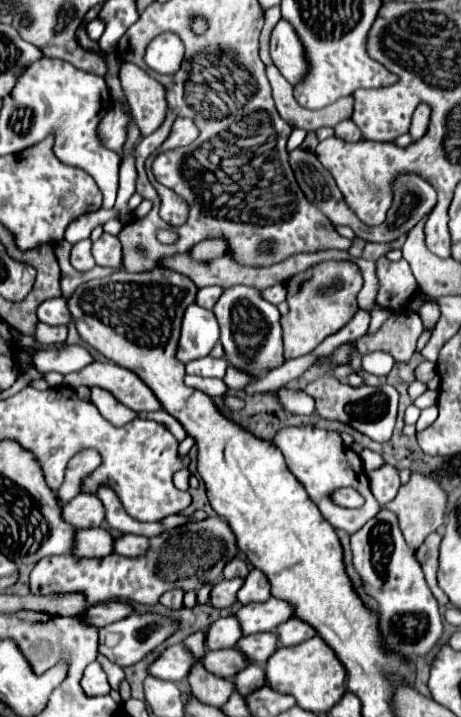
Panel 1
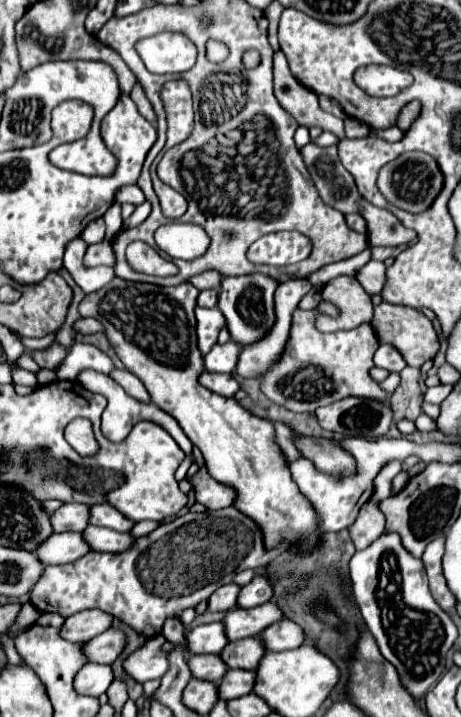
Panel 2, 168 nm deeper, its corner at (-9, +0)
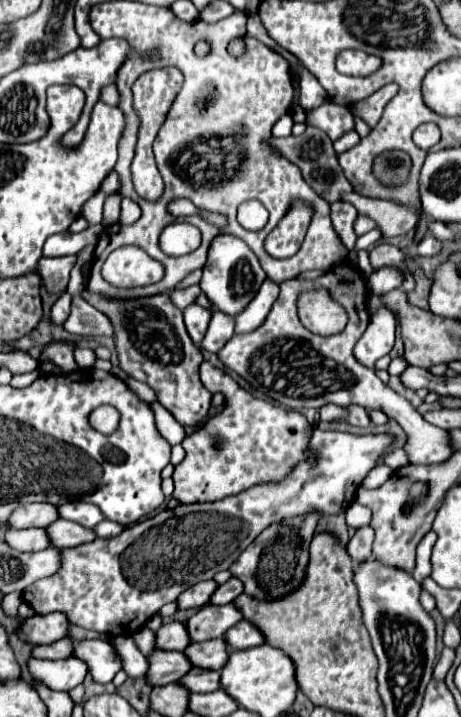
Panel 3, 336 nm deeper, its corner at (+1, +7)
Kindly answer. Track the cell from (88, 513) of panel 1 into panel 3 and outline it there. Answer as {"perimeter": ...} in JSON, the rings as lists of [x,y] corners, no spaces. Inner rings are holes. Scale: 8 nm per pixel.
{"perimeter":[[[39,502],[39,504],[25,504],[17,508],[9,516],[9,524],[13,528],[47,528],[59,518],[59,510],[55,504]]]}

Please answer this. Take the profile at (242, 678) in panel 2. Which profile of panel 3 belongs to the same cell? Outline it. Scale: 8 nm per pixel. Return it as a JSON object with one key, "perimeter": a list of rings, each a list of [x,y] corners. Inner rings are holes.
{"perimeter":[[[195,666],[193,670],[189,670],[189,674],[185,674],[181,684],[185,684],[189,692],[215,692],[221,688],[219,680],[221,680],[219,670],[205,670]]]}

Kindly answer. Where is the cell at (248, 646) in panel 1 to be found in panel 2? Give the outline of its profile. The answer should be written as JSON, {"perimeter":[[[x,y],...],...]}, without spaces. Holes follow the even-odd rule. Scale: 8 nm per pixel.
{"perimeter":[[[255,637],[243,639],[243,641],[233,641],[223,647],[223,653],[219,655],[229,669],[249,669],[255,671],[259,665],[259,659],[265,655],[263,643]]]}

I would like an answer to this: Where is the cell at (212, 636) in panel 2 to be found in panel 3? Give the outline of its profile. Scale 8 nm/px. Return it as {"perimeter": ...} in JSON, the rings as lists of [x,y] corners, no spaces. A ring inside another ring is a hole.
{"perimeter":[[[167,622],[157,630],[157,648],[161,650],[185,650],[191,644],[189,630],[185,622]]]}

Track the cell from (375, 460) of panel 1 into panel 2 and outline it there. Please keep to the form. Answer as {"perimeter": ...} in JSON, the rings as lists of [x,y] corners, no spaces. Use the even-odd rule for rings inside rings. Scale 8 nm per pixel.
{"perimeter":[[[393,461],[393,463],[387,463],[385,469],[381,469],[381,473],[375,477],[375,497],[379,501],[383,501],[391,495],[391,481],[399,471],[401,471],[401,463]]]}

